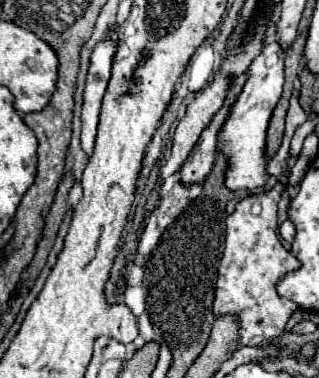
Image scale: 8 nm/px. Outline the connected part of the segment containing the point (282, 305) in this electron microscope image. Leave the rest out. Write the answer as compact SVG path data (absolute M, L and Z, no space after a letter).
M277 182L269 192L243 198L227 218L225 250L219 264L213 314L237 314L241 322L241 346L261 346L285 332L289 316L297 304L277 294L277 282L301 268L301 262L283 248L277 230L277 202L285 186Z

